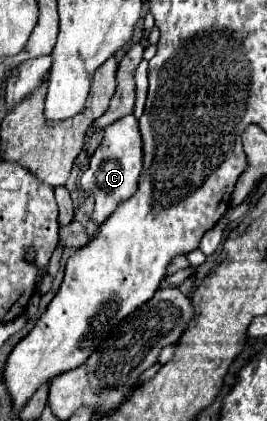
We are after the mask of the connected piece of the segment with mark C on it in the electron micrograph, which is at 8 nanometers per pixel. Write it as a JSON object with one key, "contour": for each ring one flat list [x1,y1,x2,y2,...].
{"contour":[[133,114,123,116,121,120,115,120,105,128,103,140,95,154,91,156,89,168,81,174,81,186,95,196,95,212,93,222,103,224,117,204,121,200,127,200,137,190,137,176,141,174,141,162,143,162,143,150,141,150,141,134,137,126,137,118]]}

